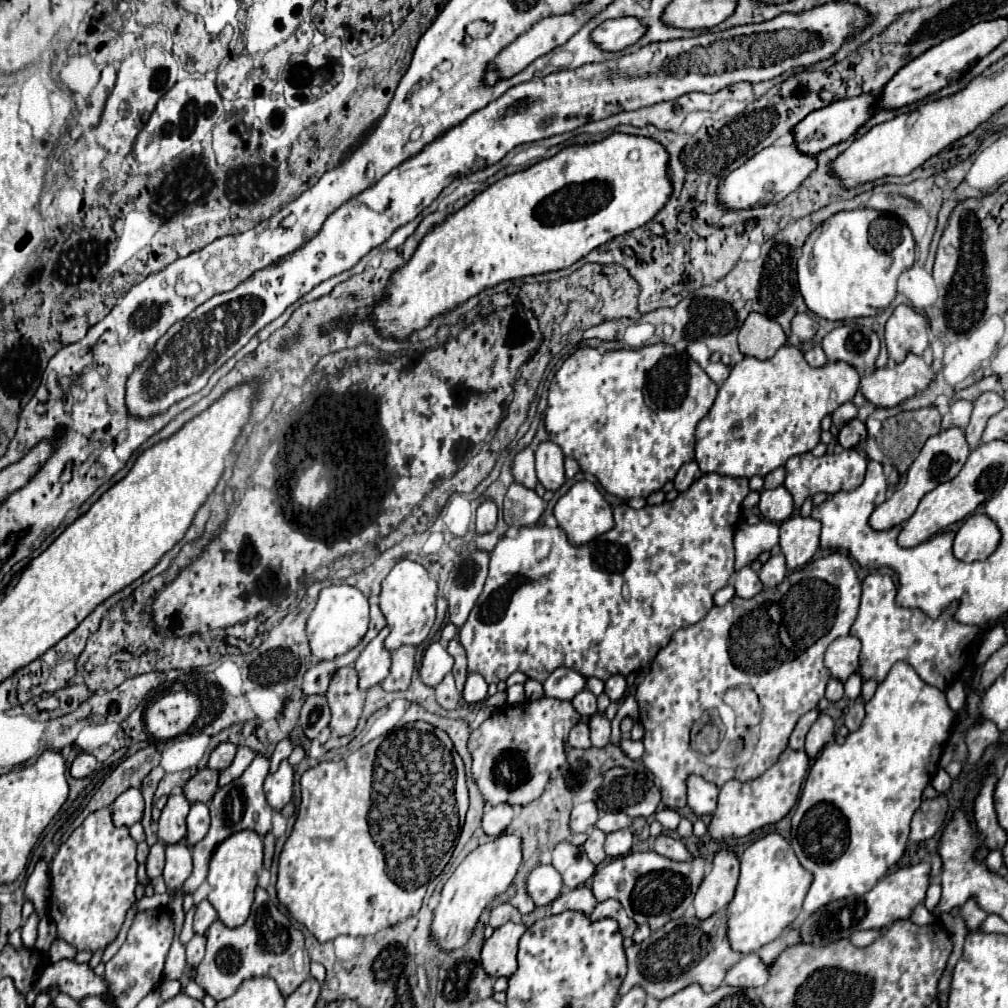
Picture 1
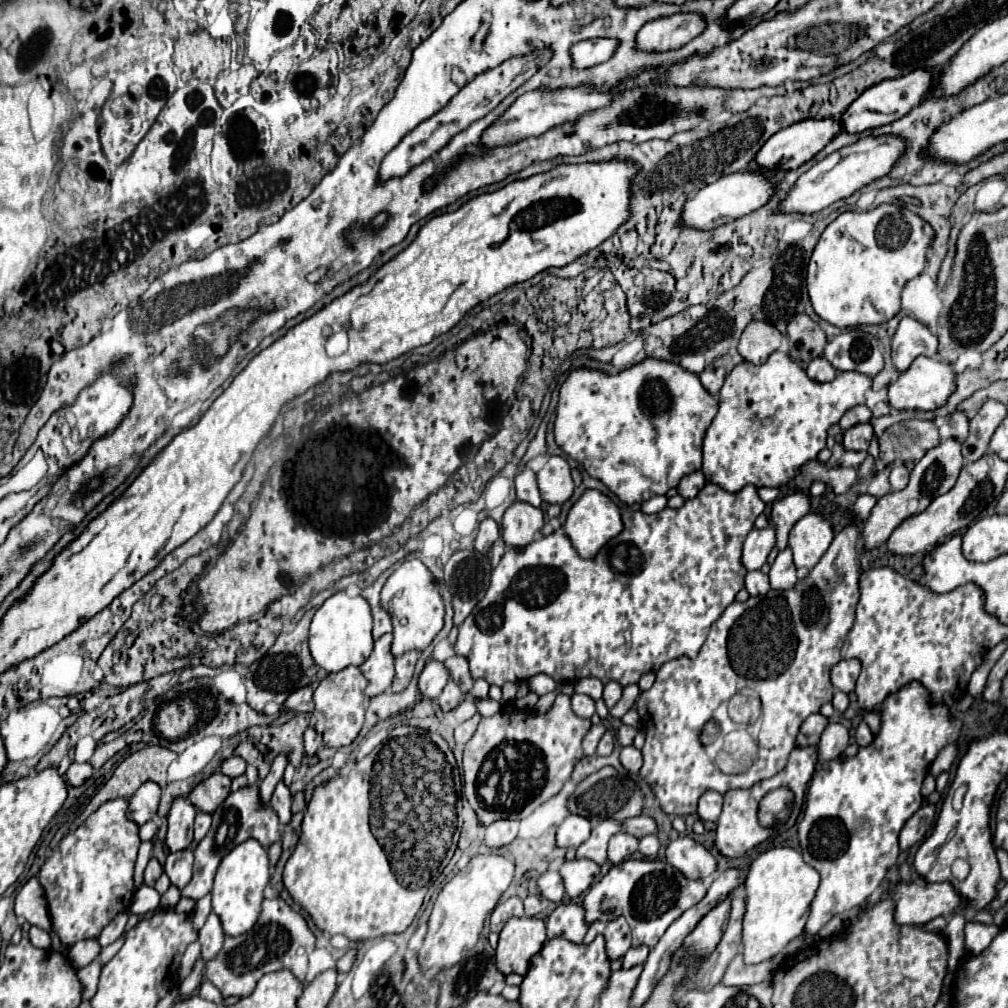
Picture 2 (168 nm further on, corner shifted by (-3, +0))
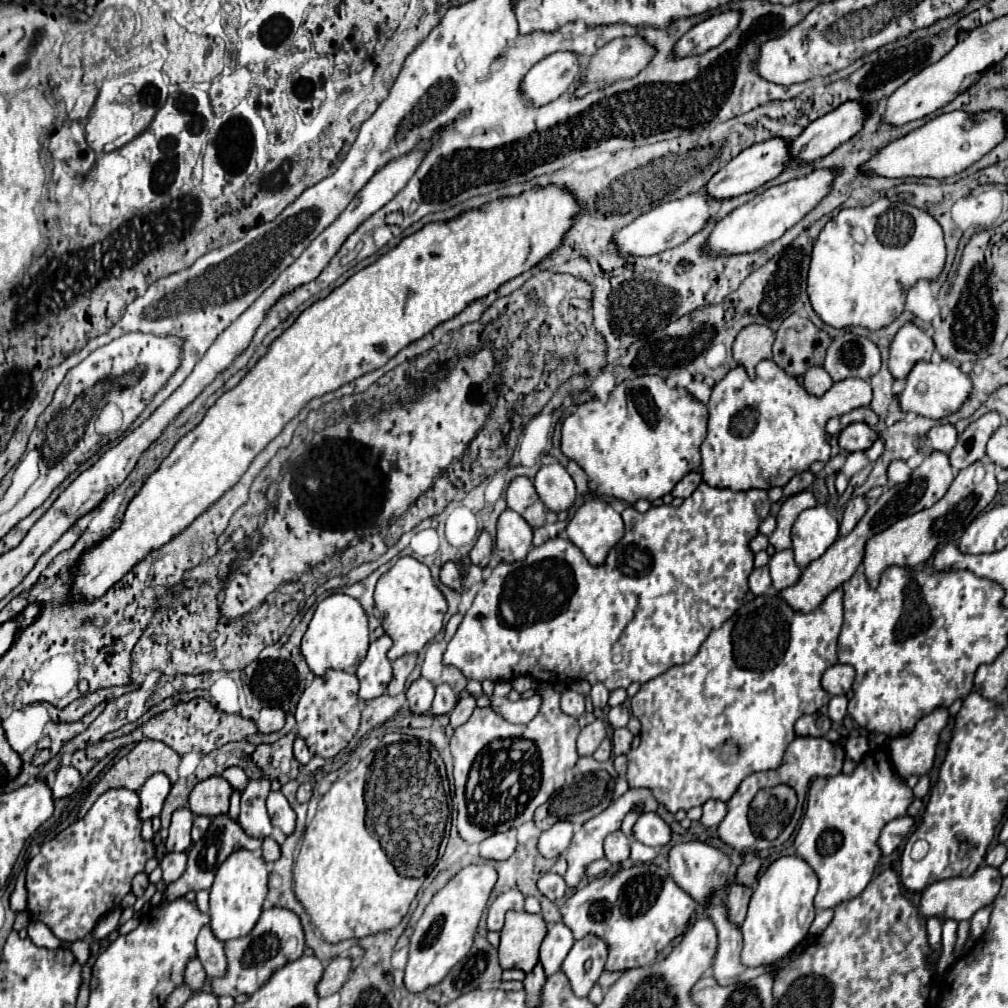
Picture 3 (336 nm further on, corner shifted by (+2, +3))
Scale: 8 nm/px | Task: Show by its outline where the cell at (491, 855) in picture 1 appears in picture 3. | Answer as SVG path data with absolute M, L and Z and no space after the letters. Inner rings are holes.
M471 864L459 870L427 904L423 916L409 944L409 962L405 968L405 986L409 992L421 992L429 986L439 984L447 972L469 952L477 924L483 910L487 908L491 890L497 882L497 870L493 864Z

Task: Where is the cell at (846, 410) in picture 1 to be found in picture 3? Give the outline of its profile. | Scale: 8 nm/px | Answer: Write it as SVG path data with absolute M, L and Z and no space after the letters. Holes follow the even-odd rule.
M869 406L855 408L855 410L851 410L851 412L847 412L847 414L841 416L841 428L845 428L847 424L853 424L853 422L865 422L871 428L879 426L879 418L877 418L877 414Z

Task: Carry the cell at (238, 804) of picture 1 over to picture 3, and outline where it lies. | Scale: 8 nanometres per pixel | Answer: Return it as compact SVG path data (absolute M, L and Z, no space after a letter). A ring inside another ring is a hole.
M221 814L221 816L211 818L211 826L207 828L205 836L203 836L199 842L191 844L191 848L187 850L187 858L189 858L189 860L187 860L187 868L185 868L183 876L181 876L179 880L175 880L173 884L167 886L167 890L165 890L163 900L161 900L159 906L165 906L165 904L169 904L169 902L173 902L173 900L177 900L177 898L183 898L183 896L185 896L187 892L191 892L191 890L193 890L193 892L199 892L199 890L203 890L203 888L211 888L217 868L223 864L223 860L225 860L231 852L235 852L235 850L239 850L239 848L247 848L247 850L259 852L259 850L261 850L261 844L263 844L263 840L251 838L251 836L241 828L239 820L233 820L229 814Z

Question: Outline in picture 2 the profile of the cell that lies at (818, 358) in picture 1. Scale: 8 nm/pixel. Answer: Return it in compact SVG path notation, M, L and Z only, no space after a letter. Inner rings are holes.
M822 357L822 359L814 359L808 369L806 369L806 375L812 379L812 381L818 381L818 383L828 383L836 377L836 371L834 367Z

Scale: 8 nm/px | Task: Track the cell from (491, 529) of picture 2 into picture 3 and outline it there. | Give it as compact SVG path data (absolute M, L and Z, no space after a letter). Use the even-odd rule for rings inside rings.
M483 530L471 550L471 562L485 568L489 564L489 558L491 558L491 548L493 548L493 540L489 536L487 530Z

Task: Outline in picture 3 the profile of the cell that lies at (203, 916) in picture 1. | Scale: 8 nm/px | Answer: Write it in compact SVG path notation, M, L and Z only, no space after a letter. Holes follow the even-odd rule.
M209 926L201 928L197 936L197 958L201 960L209 978L223 976L227 972L227 960L223 954L223 942L215 938Z

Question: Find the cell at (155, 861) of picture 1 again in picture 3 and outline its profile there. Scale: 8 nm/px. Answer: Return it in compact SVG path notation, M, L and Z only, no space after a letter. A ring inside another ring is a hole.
M139 872L135 878L133 878L133 892L135 892L135 896L143 896L143 892L147 890L147 886L149 886L149 876L147 876L147 872Z

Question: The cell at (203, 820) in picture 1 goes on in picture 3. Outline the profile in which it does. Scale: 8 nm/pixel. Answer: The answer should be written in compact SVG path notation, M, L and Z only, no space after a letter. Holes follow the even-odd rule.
M195 816L195 822L193 822L193 842L197 842L201 838L201 834L207 830L211 818L207 816Z

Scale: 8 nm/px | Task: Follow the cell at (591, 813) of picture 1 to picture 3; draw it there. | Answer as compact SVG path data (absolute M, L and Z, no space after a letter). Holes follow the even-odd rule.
M561 820L561 822L553 824L549 830L545 830L539 836L539 852L545 858L557 858L559 854L563 854L569 848L573 834L575 834L575 828L571 822Z

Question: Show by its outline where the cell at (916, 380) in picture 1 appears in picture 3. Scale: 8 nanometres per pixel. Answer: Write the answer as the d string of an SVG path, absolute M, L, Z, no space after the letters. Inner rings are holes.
M941 360L939 364L933 362L917 362L909 376L905 378L905 388L899 394L899 406L903 412L915 412L925 418L939 420L959 410L959 406L967 400L971 392L971 380L967 374L959 370L959 366L951 360Z

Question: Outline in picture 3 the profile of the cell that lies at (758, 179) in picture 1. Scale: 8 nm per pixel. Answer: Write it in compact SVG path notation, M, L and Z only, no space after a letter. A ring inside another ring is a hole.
M695 192L685 198L665 202L661 206L653 208L651 212L639 216L635 222L625 226L621 232L617 232L615 242L619 244L623 254L635 254L635 256L651 256L651 254L663 252L667 248L675 248L675 246L683 244L685 240L689 240L693 234L703 230L703 226L711 218L713 202L717 202L717 200L709 200L709 196L705 196L705 192Z

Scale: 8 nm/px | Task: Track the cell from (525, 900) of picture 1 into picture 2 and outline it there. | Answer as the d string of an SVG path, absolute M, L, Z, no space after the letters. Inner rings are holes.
M528 895L524 899L524 907L526 907L526 915L528 917L536 917L540 911L542 911L542 905L540 905L540 899L536 895Z

